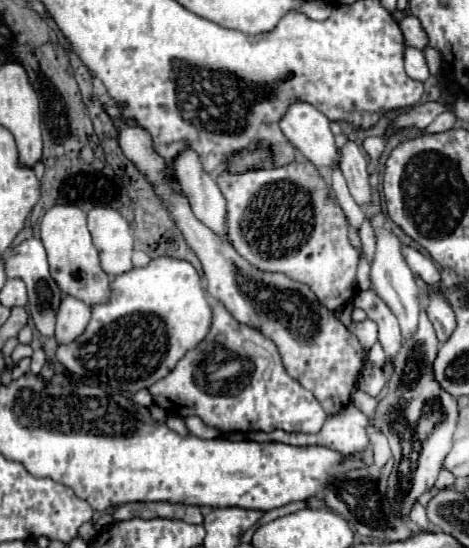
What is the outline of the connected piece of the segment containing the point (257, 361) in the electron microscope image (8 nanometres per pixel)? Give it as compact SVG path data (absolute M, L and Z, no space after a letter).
M213 303L213 319L207 337L195 349L191 349L167 377L153 383L149 387L149 393L155 405L165 409L165 413L177 417L197 415L203 419L205 425L221 429L225 433L269 433L275 429L283 429L287 433L317 433L327 419L327 413L323 411L315 395L307 391L297 379L287 375L275 343L267 339L259 329L239 323L221 303Z

